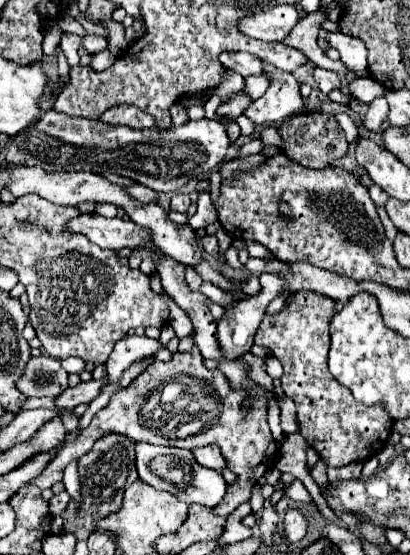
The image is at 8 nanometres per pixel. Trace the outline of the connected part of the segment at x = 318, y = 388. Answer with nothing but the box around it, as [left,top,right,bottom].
[254,291,394,467]

